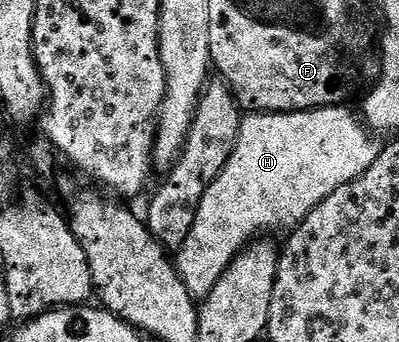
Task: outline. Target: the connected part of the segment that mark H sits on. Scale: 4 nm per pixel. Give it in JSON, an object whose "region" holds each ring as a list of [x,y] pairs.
{"region":[[[339,105],[336,107],[317,107],[311,111],[272,113],[271,115],[250,113],[243,118],[240,125],[240,137],[236,141],[236,149],[232,149],[232,157],[228,157],[228,165],[224,165],[220,177],[216,177],[216,181],[212,181],[212,185],[208,185],[208,193],[204,193],[204,201],[200,201],[200,209],[196,213],[196,222],[192,225],[192,233],[188,233],[188,241],[184,241],[184,245],[177,248],[176,251],[178,276],[182,278],[188,293],[194,296],[195,300],[201,301],[205,299],[208,293],[212,293],[212,289],[216,285],[216,281],[220,281],[224,269],[230,267],[230,262],[242,252],[247,243],[257,240],[261,236],[258,235],[261,231],[284,230],[283,232],[285,232],[287,229],[298,227],[306,220],[308,213],[312,213],[312,209],[316,209],[316,205],[320,205],[325,199],[332,197],[332,193],[336,193],[336,189],[340,189],[340,185],[348,185],[352,181],[356,181],[364,173],[368,173],[368,169],[372,169],[372,161],[376,161],[376,157],[382,152],[383,144],[374,140],[377,138],[371,134],[365,122],[355,112],[354,116],[348,108],[349,106]]]}

